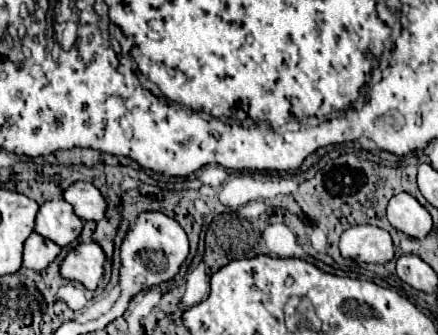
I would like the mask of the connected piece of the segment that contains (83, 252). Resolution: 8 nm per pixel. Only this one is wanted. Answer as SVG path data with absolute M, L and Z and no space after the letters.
M79 243L59 265L59 273L63 279L79 281L87 289L97 289L103 279L103 263L105 253L97 243Z

